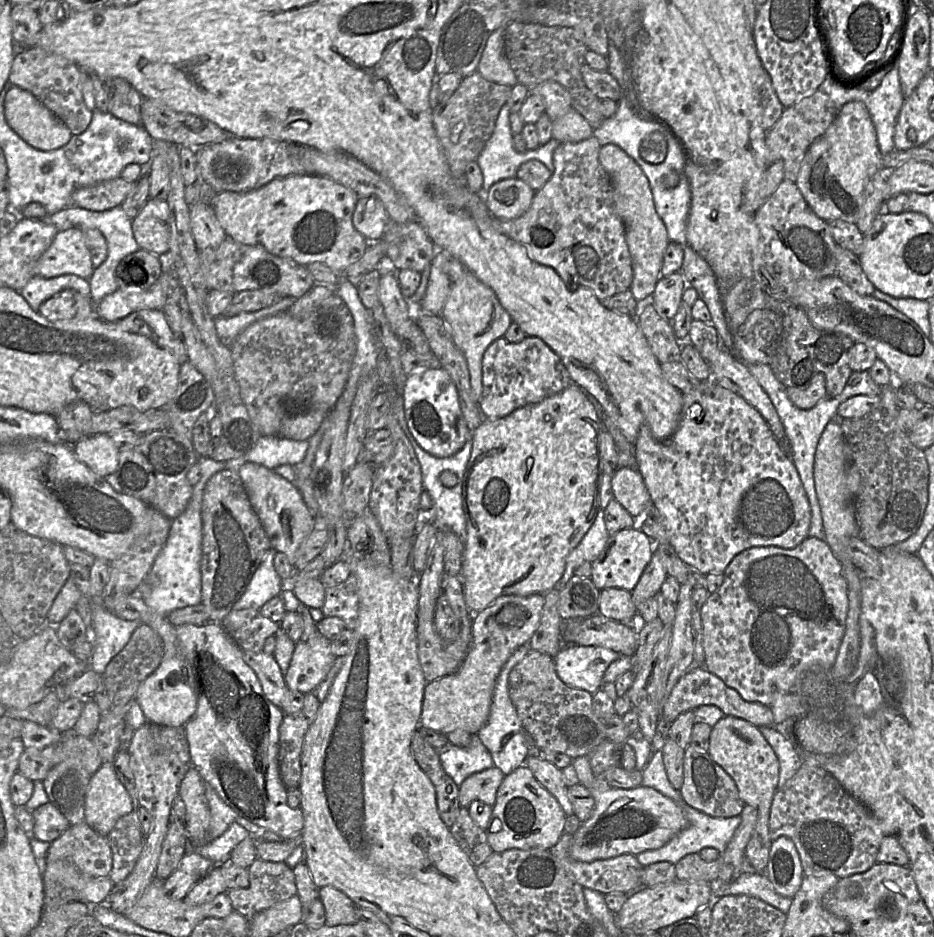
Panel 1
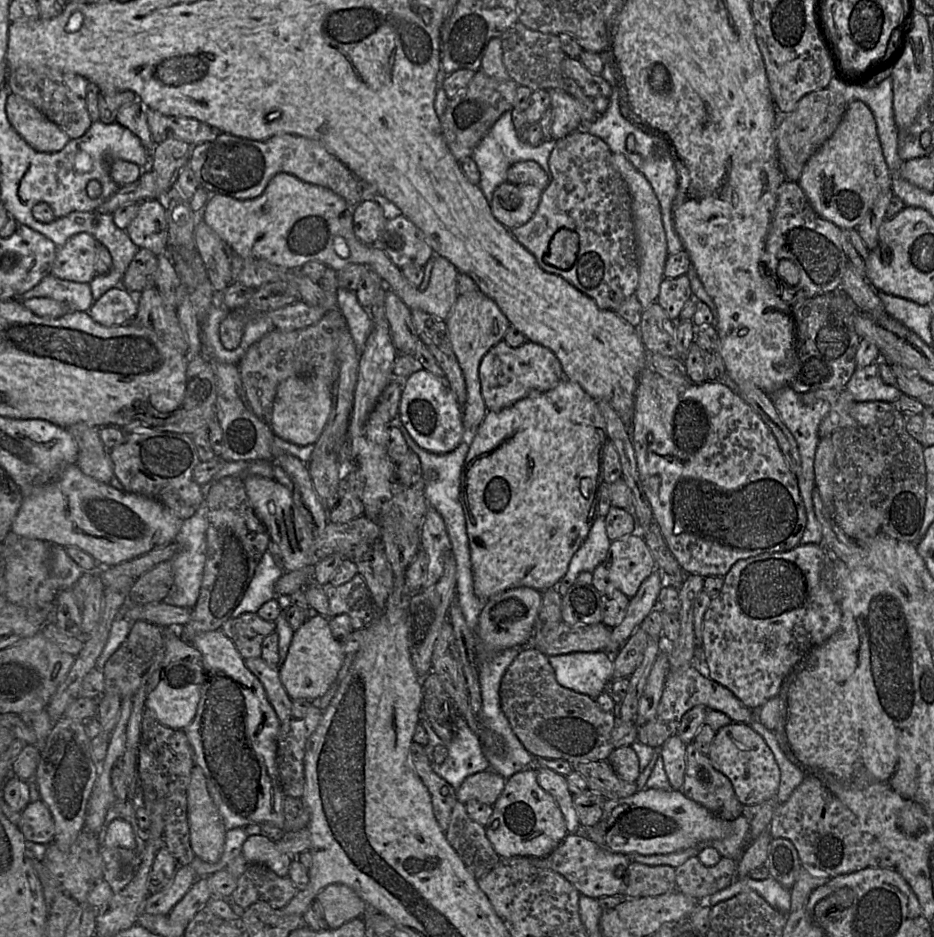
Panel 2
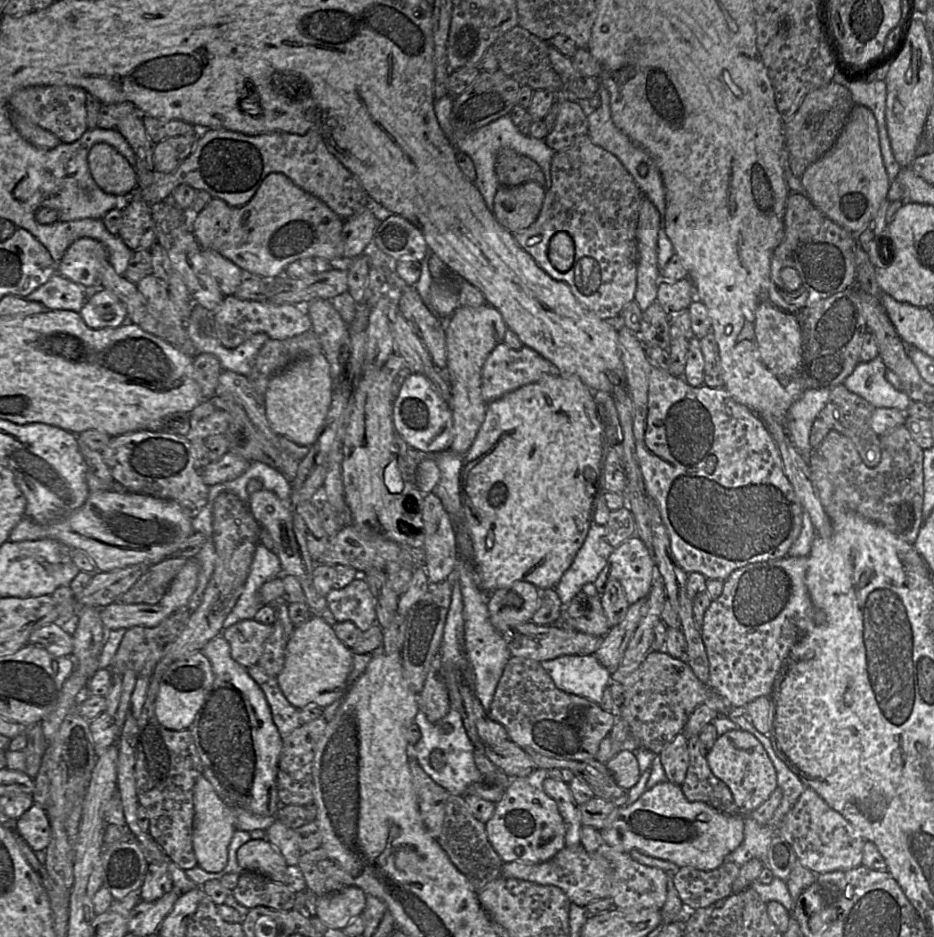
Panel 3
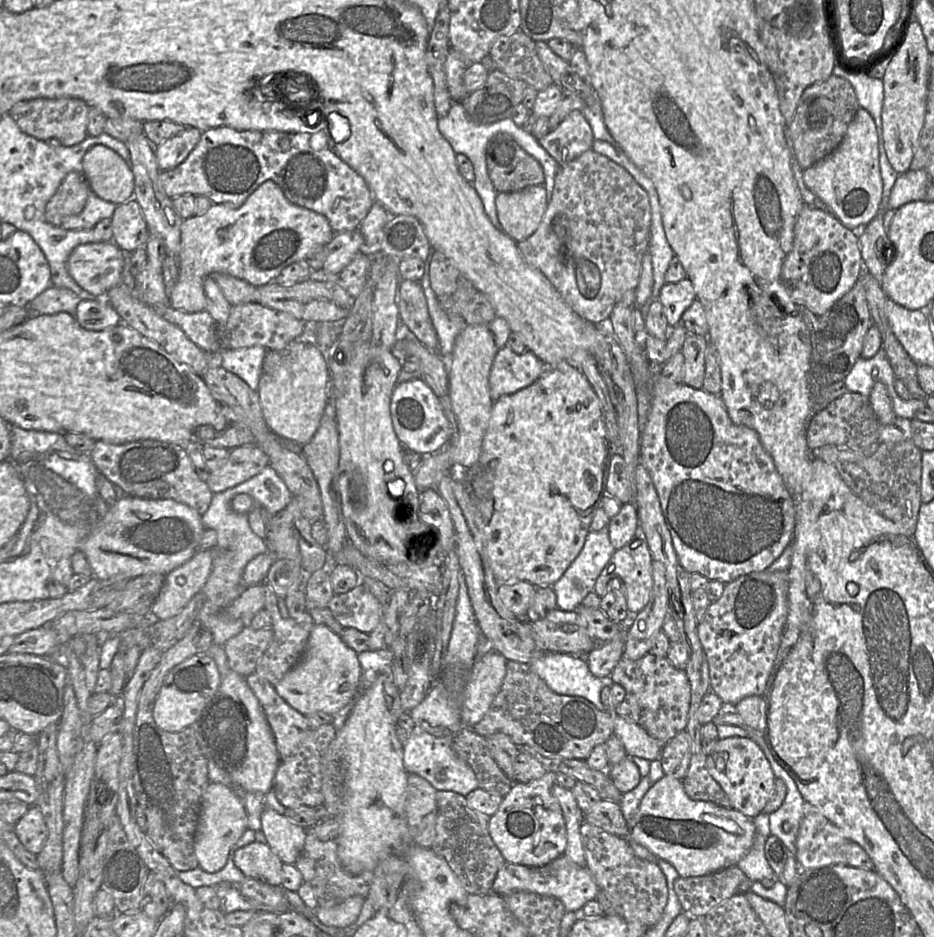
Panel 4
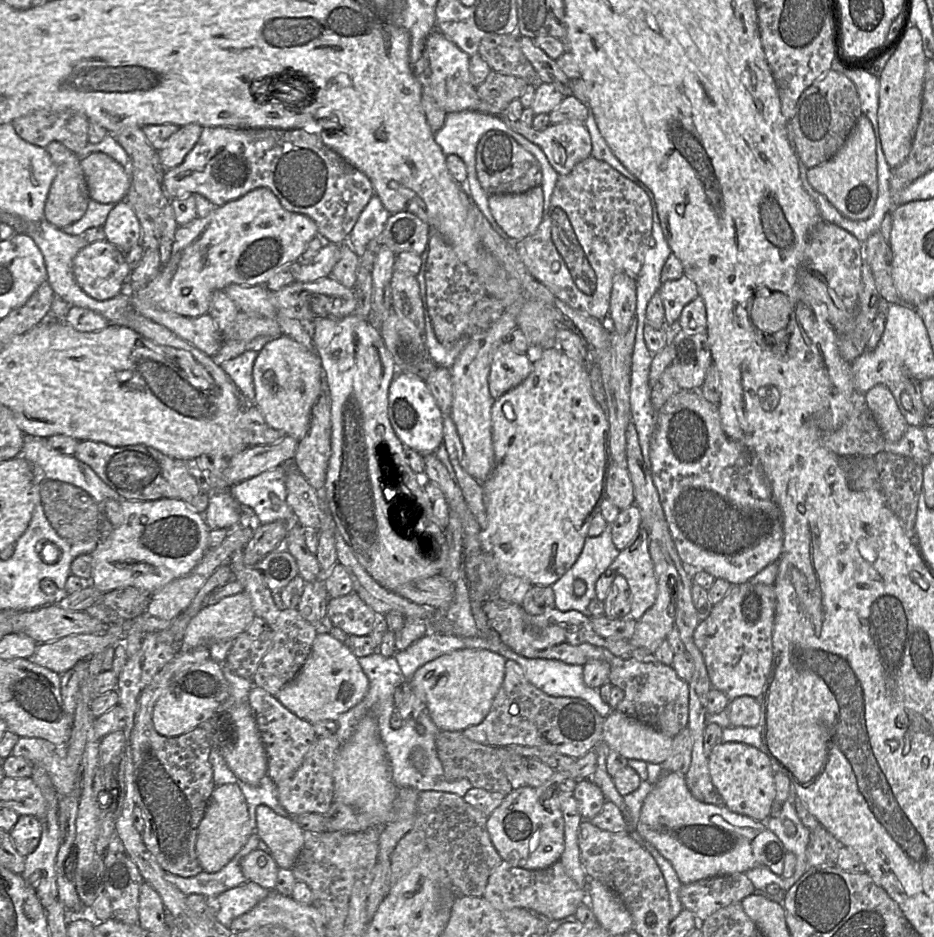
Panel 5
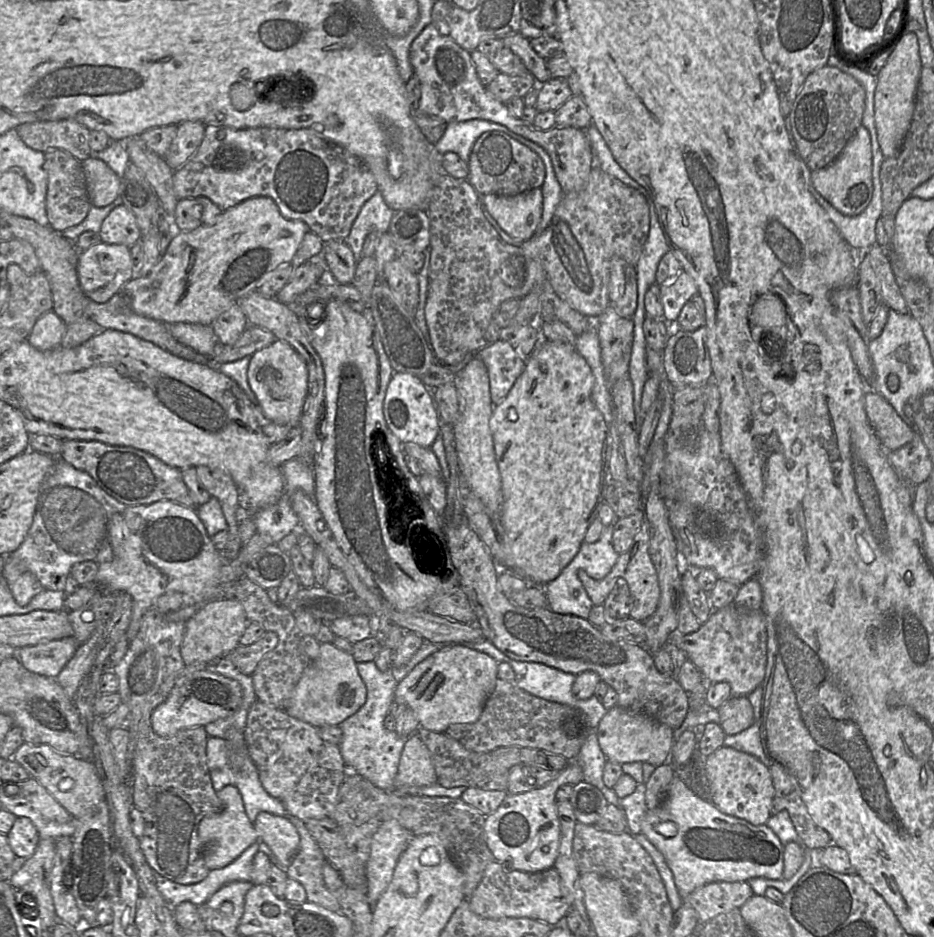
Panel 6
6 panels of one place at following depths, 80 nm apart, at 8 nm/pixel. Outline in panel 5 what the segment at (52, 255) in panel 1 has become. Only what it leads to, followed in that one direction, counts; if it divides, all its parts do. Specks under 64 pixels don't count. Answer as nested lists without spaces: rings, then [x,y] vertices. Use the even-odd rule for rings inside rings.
[[[105,240],[87,244],[73,260],[78,285],[99,301],[119,295],[131,272],[126,253]]]

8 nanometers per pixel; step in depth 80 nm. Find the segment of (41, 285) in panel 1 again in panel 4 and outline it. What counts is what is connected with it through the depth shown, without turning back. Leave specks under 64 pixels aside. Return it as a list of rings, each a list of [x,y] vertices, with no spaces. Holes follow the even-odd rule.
[[[50,285],[35,297],[28,307],[32,311],[32,315],[53,315],[66,312],[75,316],[77,305],[81,301],[82,299],[73,291]]]

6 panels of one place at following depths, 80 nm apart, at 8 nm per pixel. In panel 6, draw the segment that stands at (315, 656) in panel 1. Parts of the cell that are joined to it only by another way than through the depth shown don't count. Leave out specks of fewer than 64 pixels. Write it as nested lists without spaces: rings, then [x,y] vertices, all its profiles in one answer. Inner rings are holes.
[[[322,643],[318,656],[305,669],[292,695],[286,700],[285,711],[316,728],[338,726],[364,705],[366,697],[367,688],[358,673],[353,655],[333,643]]]

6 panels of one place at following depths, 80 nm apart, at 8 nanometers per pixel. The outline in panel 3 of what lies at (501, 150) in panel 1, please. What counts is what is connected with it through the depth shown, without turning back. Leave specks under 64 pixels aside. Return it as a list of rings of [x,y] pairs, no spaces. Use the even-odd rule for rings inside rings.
[[[509,115],[503,116],[498,120],[468,134],[462,140],[455,142],[454,148],[457,152],[463,152],[472,159],[477,174],[476,180],[473,183],[478,188],[479,192],[485,200],[488,209],[492,213],[494,210],[494,198],[498,189],[500,188],[500,184],[495,172],[495,163],[498,152],[502,148],[510,148],[517,153],[534,160],[544,173],[546,181],[544,186],[545,192],[548,191],[552,186],[550,169],[555,151],[548,147],[543,140],[535,139],[530,135],[522,135],[518,130],[518,126],[513,123]]]

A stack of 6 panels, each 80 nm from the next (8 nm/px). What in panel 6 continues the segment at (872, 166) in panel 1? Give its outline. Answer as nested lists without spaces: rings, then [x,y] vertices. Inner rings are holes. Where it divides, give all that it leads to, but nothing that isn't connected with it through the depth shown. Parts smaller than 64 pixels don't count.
[[[860,125],[832,163],[811,171],[811,182],[815,190],[840,213],[848,216],[862,213],[873,194],[871,139],[868,130]]]

